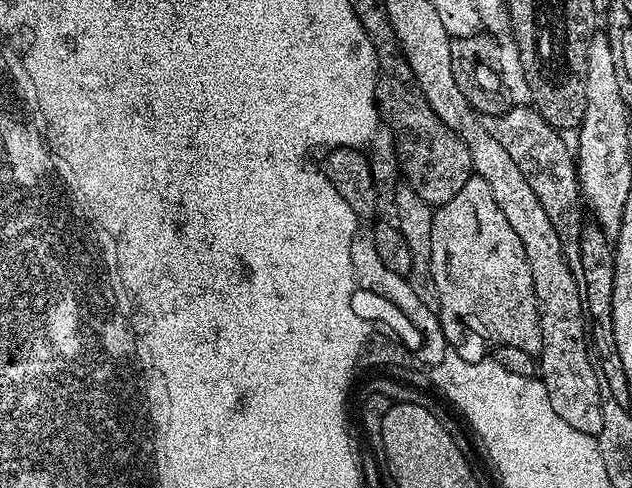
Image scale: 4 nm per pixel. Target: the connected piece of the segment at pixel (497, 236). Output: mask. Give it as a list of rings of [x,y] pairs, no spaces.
[[[477,176],[465,180],[465,188],[444,205],[434,228],[434,270],[443,302],[444,326],[454,345],[460,343],[461,336],[469,336],[469,328],[473,328],[473,336],[476,339],[485,336],[485,344],[499,340],[499,346],[521,348],[536,356],[541,353],[541,320],[533,292],[533,272],[529,272],[529,256],[525,256],[517,232],[505,220],[505,212],[497,208],[497,200],[493,200],[493,192],[489,192],[485,180]]]

